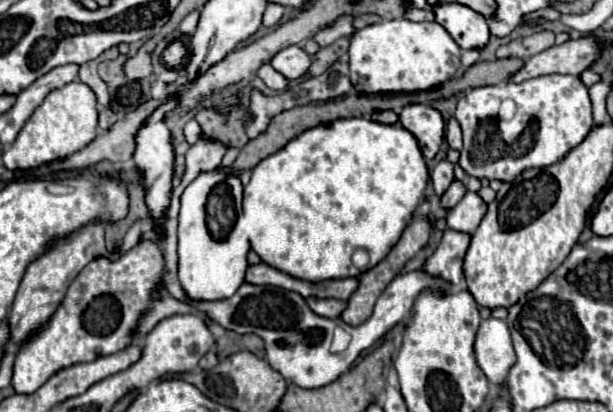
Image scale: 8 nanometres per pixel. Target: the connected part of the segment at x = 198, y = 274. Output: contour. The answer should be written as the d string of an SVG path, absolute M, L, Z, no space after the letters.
M226 169L222 171L208 171L200 173L182 193L182 207L178 217L178 279L182 289L186 291L186 297L190 301L220 301L228 299L236 293L236 289L244 283L246 269L248 269L248 251L250 247L232 247L232 241L214 241L206 227L206 201L212 189L226 179Z

